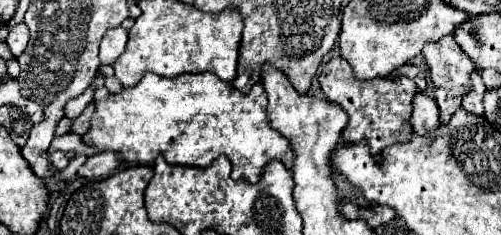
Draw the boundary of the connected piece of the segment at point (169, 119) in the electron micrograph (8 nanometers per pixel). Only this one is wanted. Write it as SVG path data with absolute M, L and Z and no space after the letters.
M210 72L176 78L144 74L136 86L96 100L92 130L82 140L100 150L118 152L128 164L152 164L158 154L164 154L170 164L206 168L218 156L226 156L232 162L234 180L246 178L256 184L270 160L280 160L292 170L296 158L288 138L270 128L266 108L268 94L262 82L244 94Z

